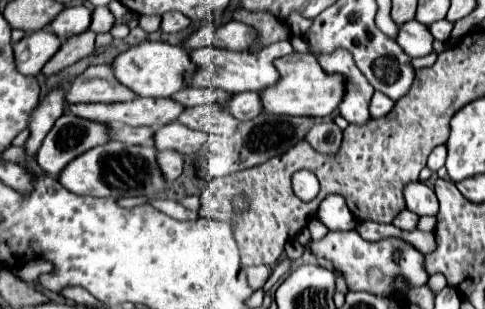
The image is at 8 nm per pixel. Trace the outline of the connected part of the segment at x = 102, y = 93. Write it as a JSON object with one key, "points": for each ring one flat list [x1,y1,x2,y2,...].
{"points":[[108,64,90,66,84,74,80,74,70,90,66,92,66,100,70,104,80,102,128,102,138,98,128,86,120,84,114,76,114,68]]}

